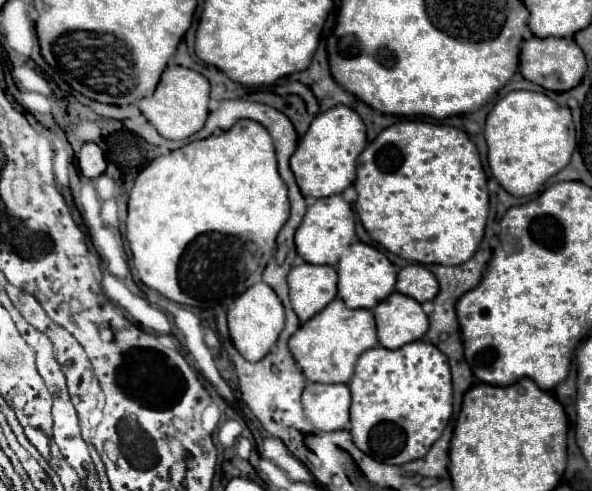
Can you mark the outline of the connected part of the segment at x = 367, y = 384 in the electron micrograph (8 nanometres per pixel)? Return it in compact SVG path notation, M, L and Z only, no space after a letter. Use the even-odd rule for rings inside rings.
M413 341L399 349L367 349L349 381L351 389L351 435L353 443L389 465L403 465L423 457L441 437L453 407L449 361L433 343Z

